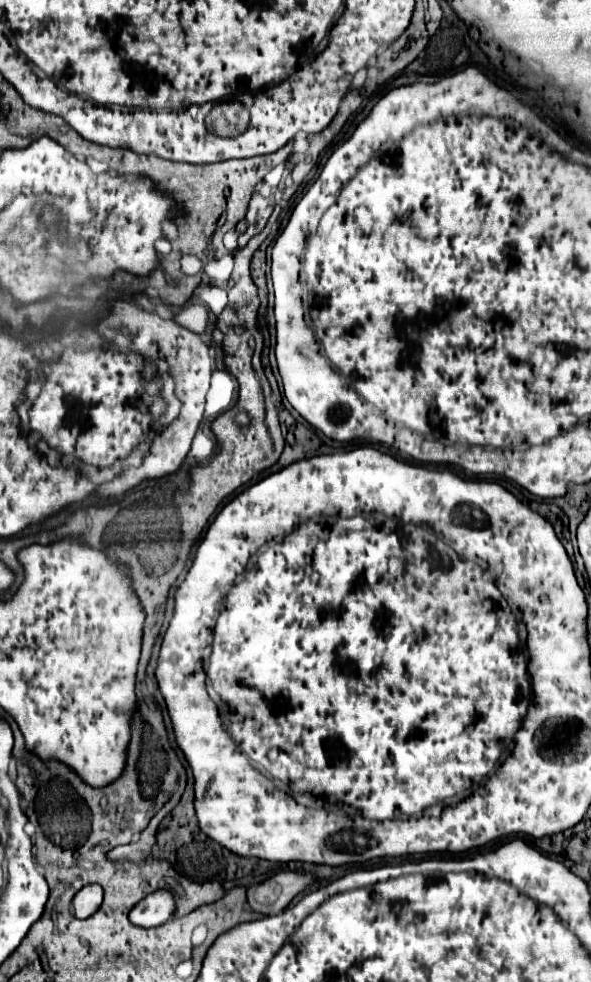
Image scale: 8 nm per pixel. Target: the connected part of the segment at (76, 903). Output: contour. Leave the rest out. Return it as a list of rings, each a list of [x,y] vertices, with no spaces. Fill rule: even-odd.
[[[85,885],[73,897],[73,903],[71,903],[73,915],[77,919],[87,919],[87,917],[91,917],[99,909],[101,901],[103,901],[103,889],[101,889],[101,885]]]

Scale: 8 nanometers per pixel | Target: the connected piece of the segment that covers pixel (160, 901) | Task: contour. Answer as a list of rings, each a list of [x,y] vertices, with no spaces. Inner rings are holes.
[[[157,891],[151,893],[149,897],[145,897],[143,901],[139,901],[131,913],[129,913],[129,921],[135,927],[159,927],[163,923],[169,921],[169,917],[173,915],[175,905],[173,905],[173,897],[169,891]]]

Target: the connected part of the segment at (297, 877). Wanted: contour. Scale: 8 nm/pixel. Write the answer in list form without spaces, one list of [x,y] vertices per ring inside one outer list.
[[[277,873],[263,883],[251,885],[247,889],[247,905],[251,911],[261,915],[277,915],[281,913],[295,895],[299,895],[305,887],[313,883],[311,875],[301,873]]]

